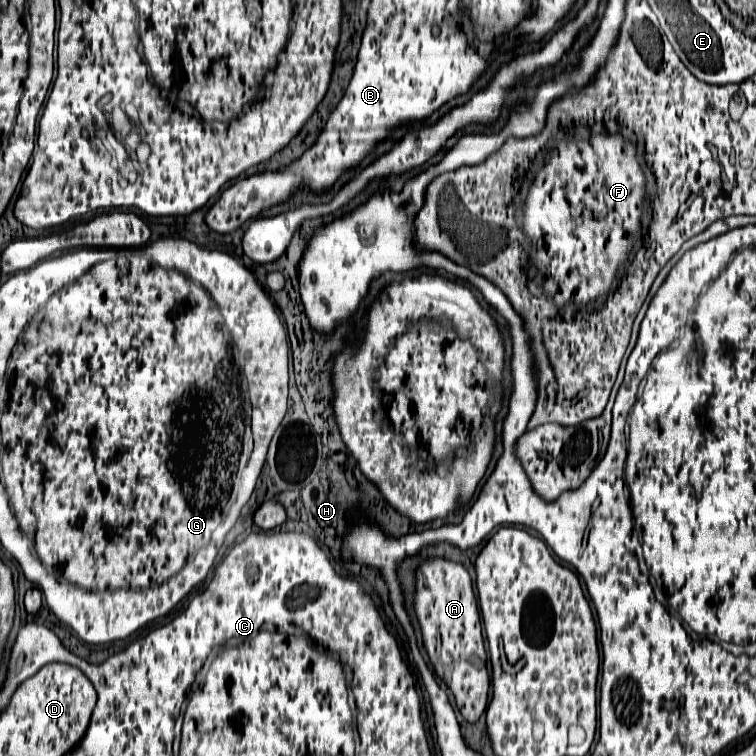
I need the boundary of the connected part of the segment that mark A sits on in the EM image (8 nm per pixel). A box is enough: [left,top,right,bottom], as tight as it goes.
[415,559,491,723]

